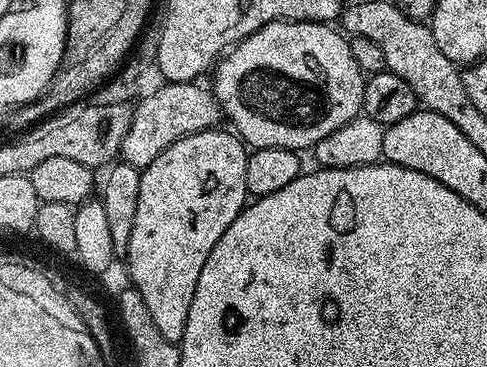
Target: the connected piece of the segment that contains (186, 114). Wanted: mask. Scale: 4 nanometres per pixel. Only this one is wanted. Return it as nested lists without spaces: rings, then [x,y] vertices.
[[[172,81],[160,84],[160,86],[160,89],[153,90],[139,106],[137,104],[134,106],[131,129],[123,140],[122,160],[128,161],[140,171],[149,163],[153,163],[153,159],[157,159],[157,155],[161,155],[161,151],[165,151],[165,147],[177,143],[177,139],[181,139],[185,135],[193,135],[197,131],[216,128],[221,121],[219,101],[210,88],[202,89],[195,81]]]

